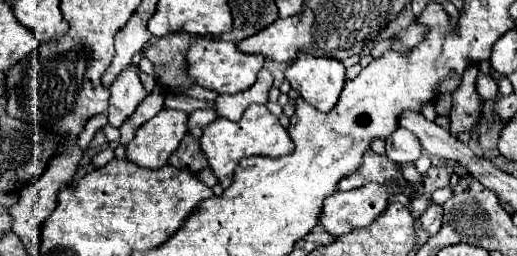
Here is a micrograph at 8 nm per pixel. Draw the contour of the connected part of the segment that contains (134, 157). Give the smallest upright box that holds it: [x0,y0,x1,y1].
[125,109,187,169]

